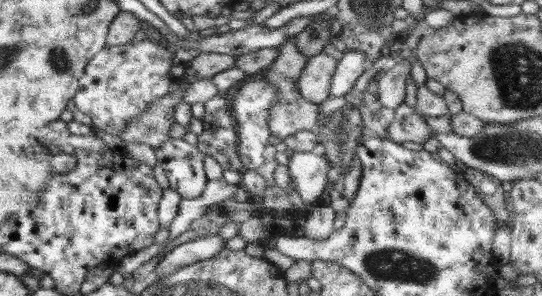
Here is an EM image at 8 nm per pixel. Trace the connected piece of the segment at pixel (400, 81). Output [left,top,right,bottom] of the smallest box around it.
[375,59,411,110]

